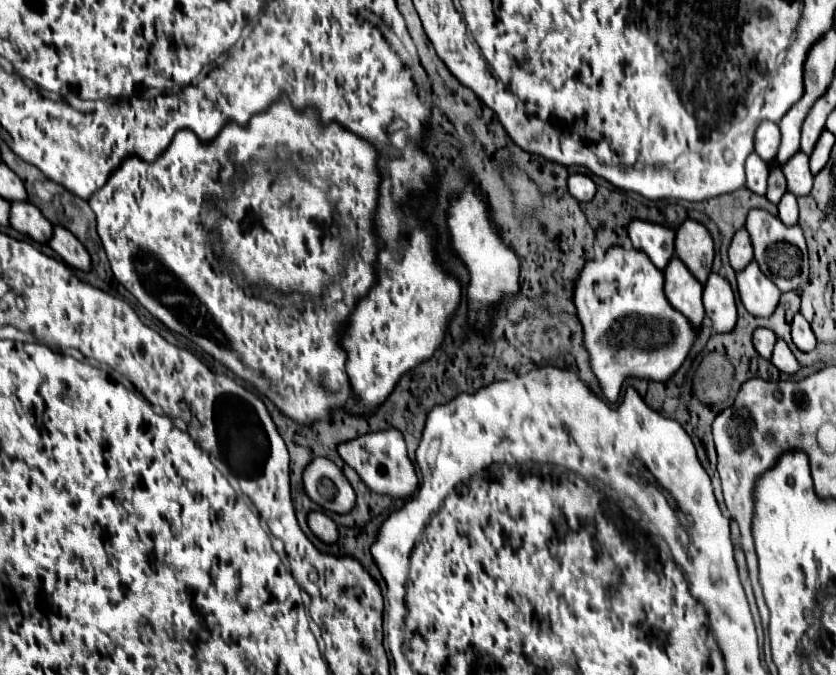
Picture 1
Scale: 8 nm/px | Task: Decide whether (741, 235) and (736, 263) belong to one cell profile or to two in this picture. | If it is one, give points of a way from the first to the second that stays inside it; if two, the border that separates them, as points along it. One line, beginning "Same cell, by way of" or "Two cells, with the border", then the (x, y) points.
Same cell, by way of (736, 249)

